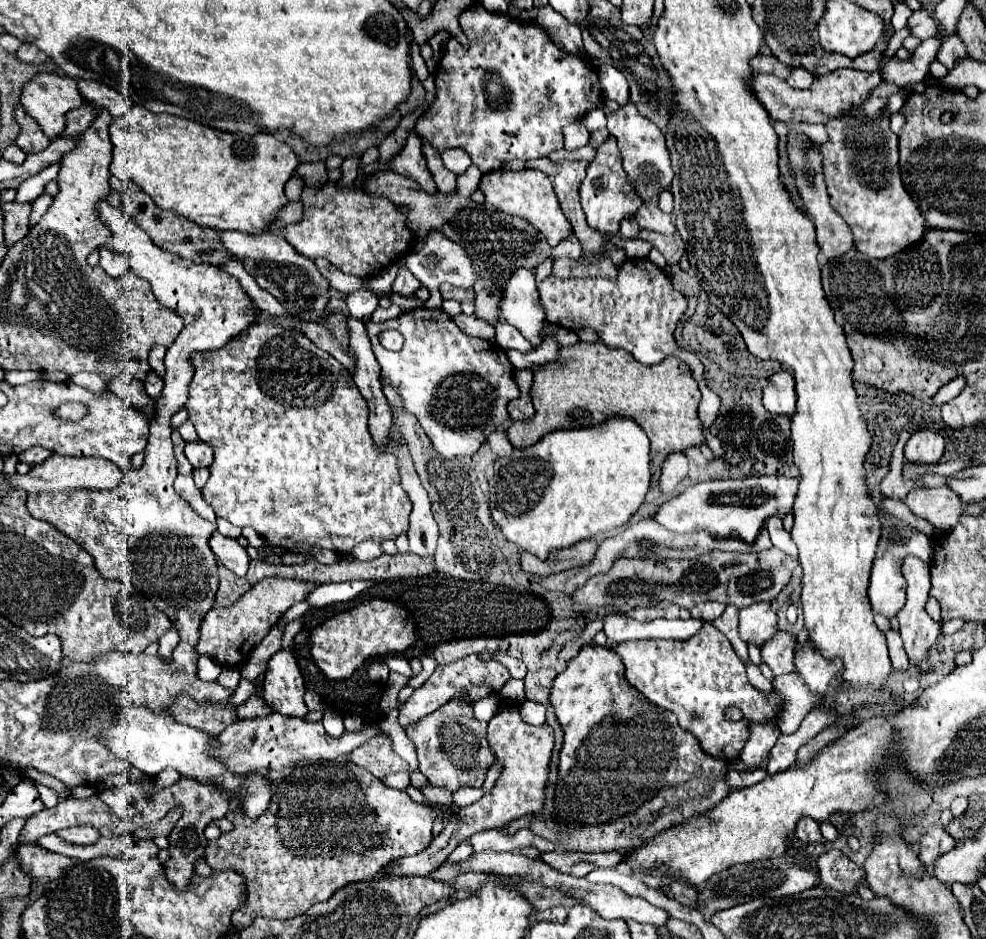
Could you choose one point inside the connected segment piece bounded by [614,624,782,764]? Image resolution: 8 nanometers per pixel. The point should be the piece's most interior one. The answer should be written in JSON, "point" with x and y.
{"point":[697,679]}

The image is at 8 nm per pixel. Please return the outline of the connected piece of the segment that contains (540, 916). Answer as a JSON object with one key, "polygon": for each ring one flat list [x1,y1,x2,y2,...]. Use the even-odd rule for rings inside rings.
{"polygon":[[556,906,552,910,536,912,536,920,548,920,548,922,564,922,566,916,568,916,568,910,564,906]]}

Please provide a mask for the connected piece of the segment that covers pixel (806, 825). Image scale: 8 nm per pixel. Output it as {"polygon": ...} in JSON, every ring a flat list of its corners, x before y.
{"polygon":[[800,818,796,826,796,838,802,844,824,844,826,842,820,834,820,826,812,818]]}

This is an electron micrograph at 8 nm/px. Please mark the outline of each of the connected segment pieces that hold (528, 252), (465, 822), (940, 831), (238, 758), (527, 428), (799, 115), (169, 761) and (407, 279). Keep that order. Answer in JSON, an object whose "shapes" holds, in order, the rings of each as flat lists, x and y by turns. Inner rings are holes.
{"shapes":[[[470,166,464,174,456,180,456,192,450,196,444,196,440,192,428,194,420,188,420,184,412,178,394,174,394,172,378,172,376,176,370,176,366,190,376,196,386,196,398,206,408,208,408,226,418,236,424,238,428,230,444,230,444,234,460,244,466,254,470,256,474,270,478,274,478,280,474,284,476,294,476,316,496,324,500,314,500,300,504,294,504,284,510,278,510,274,518,268,534,270,538,264,542,264,550,254,552,248,548,246,544,234,536,230,528,220,512,214,504,214,492,206,476,204,470,200,470,194,476,190,476,184,480,182,482,174,476,170,476,166]],[[502,708,498,714,490,720,488,724,488,742,492,750,496,752,496,760,504,762,504,770,496,786,482,796,478,802,462,808,454,808,452,816,448,818,444,830,432,838,430,846,418,854,398,858,384,866,384,872,390,878,398,876,430,876,438,866,446,862,446,858,454,852,454,848,462,842,468,840,476,832,484,830,500,830,512,820,524,816,524,814,534,814,540,810,544,802,544,784,548,780,548,764,552,756,552,728,550,726,530,726,524,724,518,708]],[[932,826,932,828,928,828,928,832,920,838,920,852,918,852,920,862,924,862,926,866,932,866,932,862,934,862,940,854,952,850,954,846,956,846,954,838,952,838,942,826]],[[270,714,264,718,238,720,228,730,218,736,218,750,212,752,234,776,244,776,254,770,266,768,284,768,288,762,306,762,306,760,336,760,340,756,348,756,354,748,362,746,374,736,382,736,380,726,364,726,358,732,344,732,340,738,332,738,326,734,320,722,306,722,304,718,288,718,282,714]],[[578,342,564,346,556,362,532,366,534,380,530,388,536,416,532,420,512,422,508,438,514,448,528,448,544,434,562,428,588,428,602,424,612,416,632,418,650,438,654,482,668,454,684,452,706,442,698,418,700,390,686,362,666,358,660,364,644,366,622,348,608,348,602,342]],[[840,68,826,76,818,76,814,80,814,84,806,90,790,88,784,80,776,78,772,74,756,74,754,72,750,90,758,98,758,102,766,108,770,118,774,118,774,120,826,124,830,118,846,114,852,108,852,104,860,104,864,98,868,98,868,94,872,92,872,88,876,88,876,84,882,84,880,70,862,72,862,70,854,70,854,68]],[[128,704,120,708,116,714,116,720,98,736,98,742,108,746,118,758,128,762,130,766,138,768,140,772,148,776,156,776,164,768,176,768,180,774,186,774,190,778,196,778,200,782,214,782,220,788,236,794,240,798,240,804,244,806,248,816,260,816,268,808,268,798,272,786,260,786,260,782,248,782,248,776,244,778,232,778,228,770,214,758,206,754,206,746,212,740,210,734,204,734,202,730,184,726,176,722,172,716,164,714,154,714,152,710,138,706,138,704]],[[400,260,398,264,400,264,400,274,398,274,396,282,394,282,394,292,410,296,410,294,414,294,422,284,420,284,412,274,410,274,410,270,402,264,402,260]]]}

